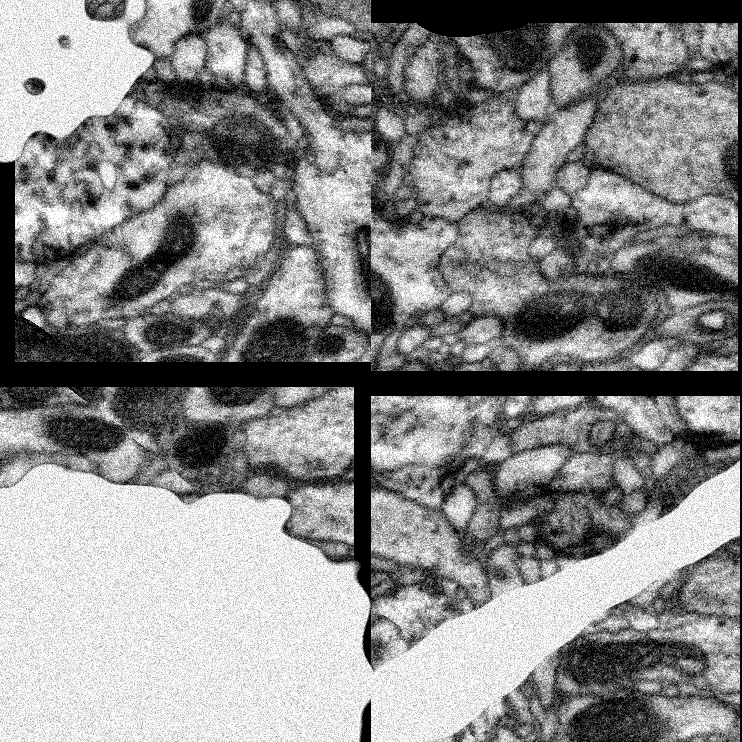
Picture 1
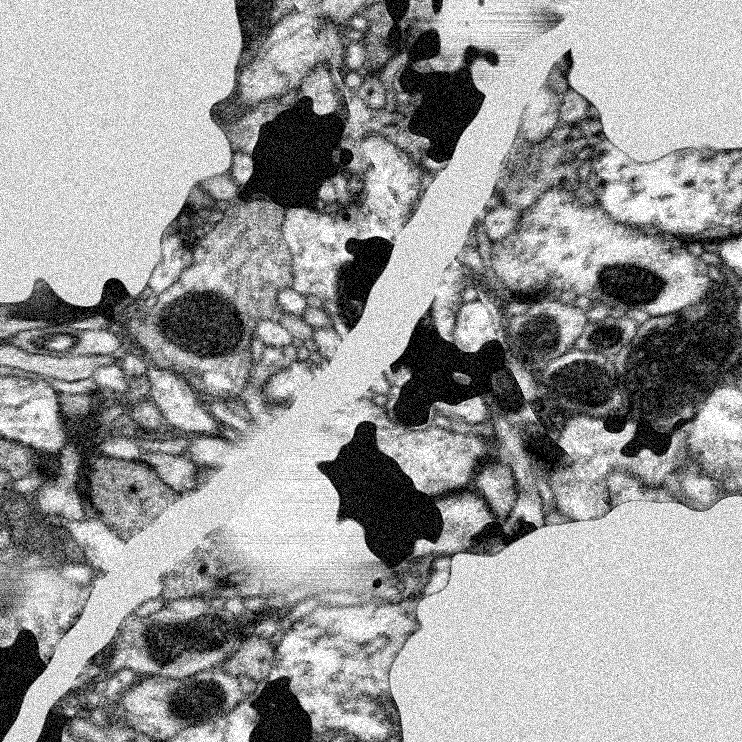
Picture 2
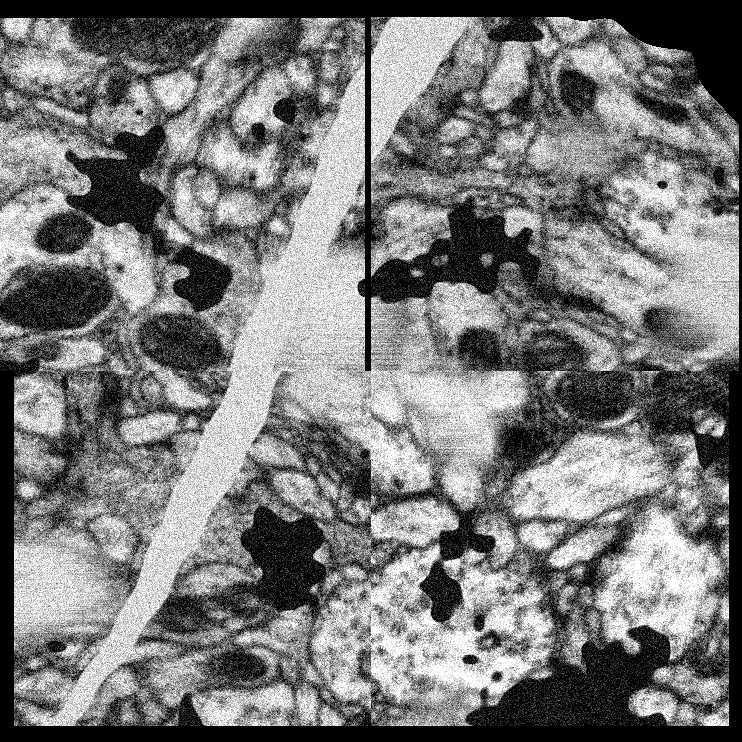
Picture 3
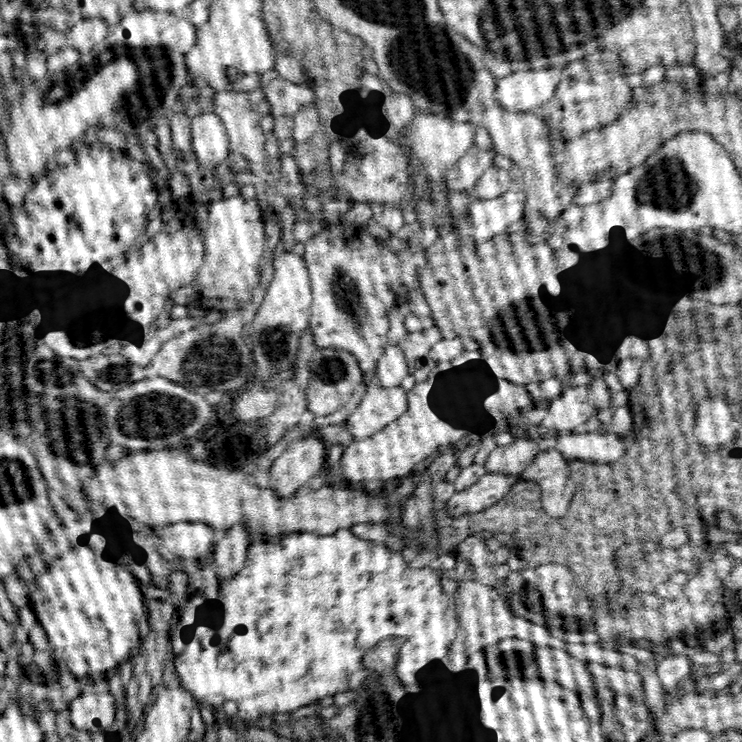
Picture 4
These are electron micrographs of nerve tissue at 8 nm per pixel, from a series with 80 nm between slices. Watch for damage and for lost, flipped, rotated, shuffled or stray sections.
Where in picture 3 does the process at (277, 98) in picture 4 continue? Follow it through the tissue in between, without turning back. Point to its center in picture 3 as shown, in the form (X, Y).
(454, 130)

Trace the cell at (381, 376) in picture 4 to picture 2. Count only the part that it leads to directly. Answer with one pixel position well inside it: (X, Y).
(330, 343)

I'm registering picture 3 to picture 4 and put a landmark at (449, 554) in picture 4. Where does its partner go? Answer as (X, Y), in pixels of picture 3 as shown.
(336, 570)

